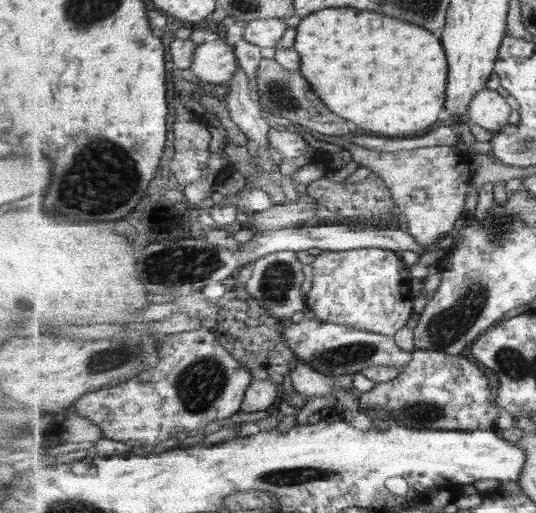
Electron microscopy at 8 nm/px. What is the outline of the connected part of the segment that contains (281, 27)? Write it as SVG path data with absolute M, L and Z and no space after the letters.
M255 19L246 23L242 36L262 49L274 49L287 29L283 19Z

